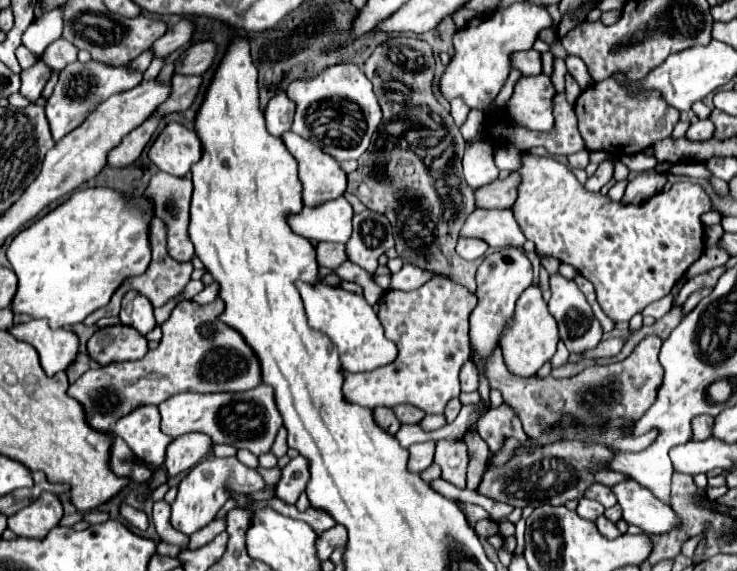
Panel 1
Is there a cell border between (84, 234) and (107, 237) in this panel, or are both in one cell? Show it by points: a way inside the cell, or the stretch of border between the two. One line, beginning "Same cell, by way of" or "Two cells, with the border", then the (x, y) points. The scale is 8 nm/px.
Same cell, by way of (95, 228)

